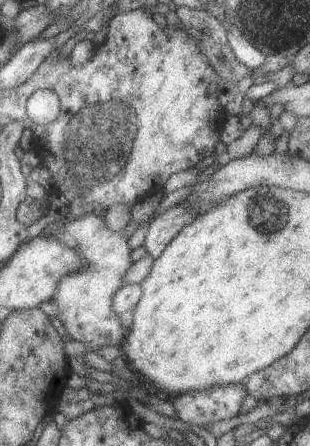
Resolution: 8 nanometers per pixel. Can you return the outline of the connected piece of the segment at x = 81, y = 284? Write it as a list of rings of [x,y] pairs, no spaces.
[[[90,209],[85,211],[85,214],[74,218],[73,220],[62,220],[56,223],[57,234],[54,236],[46,235],[48,237],[58,238],[64,245],[77,250],[85,259],[85,268],[81,271],[69,273],[68,276],[61,279],[60,284],[57,287],[57,296],[54,297],[52,303],[54,303],[58,309],[58,317],[62,320],[62,323],[66,325],[66,329],[70,336],[80,343],[84,343],[87,349],[90,351],[96,351],[100,347],[109,346],[121,346],[122,341],[125,341],[126,329],[118,319],[118,315],[114,313],[112,309],[112,296],[122,285],[122,278],[126,269],[133,263],[130,260],[130,247],[126,244],[128,239],[124,234],[124,230],[112,231],[108,229],[104,217],[95,215]]]

